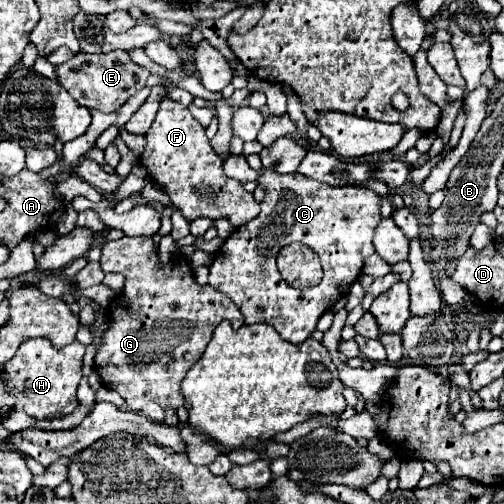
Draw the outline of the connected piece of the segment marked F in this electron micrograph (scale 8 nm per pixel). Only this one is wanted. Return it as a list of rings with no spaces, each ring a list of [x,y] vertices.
[[[164,96],[158,116],[146,132],[146,140],[148,144],[140,156],[140,164],[148,170],[150,178],[170,194],[172,204],[188,222],[202,216],[212,220],[226,218],[234,228],[238,228],[260,214],[260,204],[242,188],[242,182],[224,176],[220,156],[212,150],[204,128],[196,118],[192,118],[186,106]]]

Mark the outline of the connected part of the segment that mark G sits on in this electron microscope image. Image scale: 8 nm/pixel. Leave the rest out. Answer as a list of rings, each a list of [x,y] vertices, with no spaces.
[[[124,236],[114,242],[104,242],[102,258],[100,258],[100,268],[104,272],[124,274],[126,284],[124,290],[110,300],[110,308],[106,312],[110,320],[110,328],[104,332],[104,342],[94,358],[94,366],[104,386],[110,390],[118,390],[134,412],[138,412],[148,402],[156,402],[160,406],[172,406],[172,408],[182,406],[184,396],[180,392],[180,382],[184,380],[192,364],[196,364],[196,358],[204,354],[204,348],[208,346],[216,326],[222,320],[232,322],[234,330],[238,330],[244,324],[240,310],[236,308],[236,304],[232,304],[232,300],[228,300],[228,296],[222,296],[222,292],[212,290],[208,284],[204,286],[196,284],[192,268],[188,266],[186,258],[174,256],[160,270],[156,268],[158,254],[154,254],[154,251],[155,243],[151,237]]]

